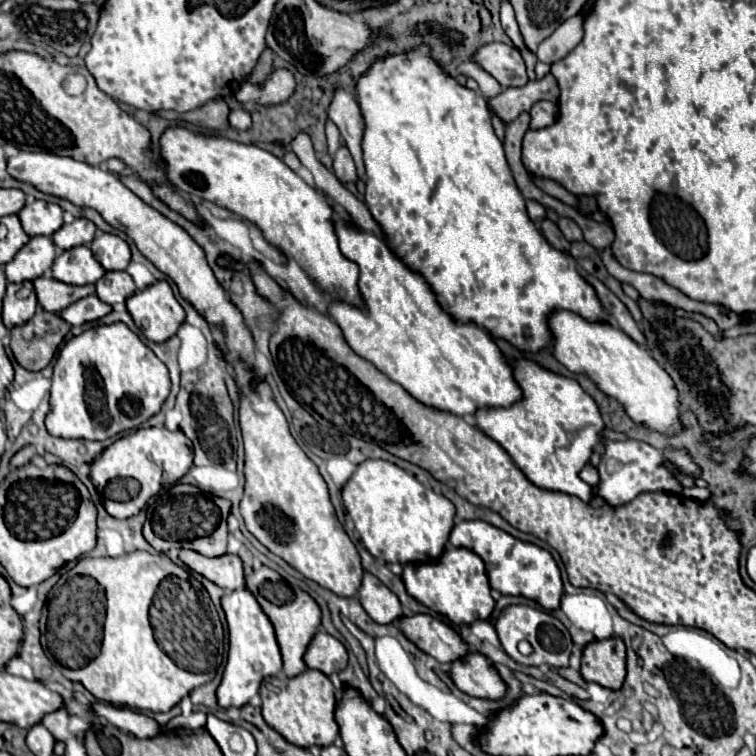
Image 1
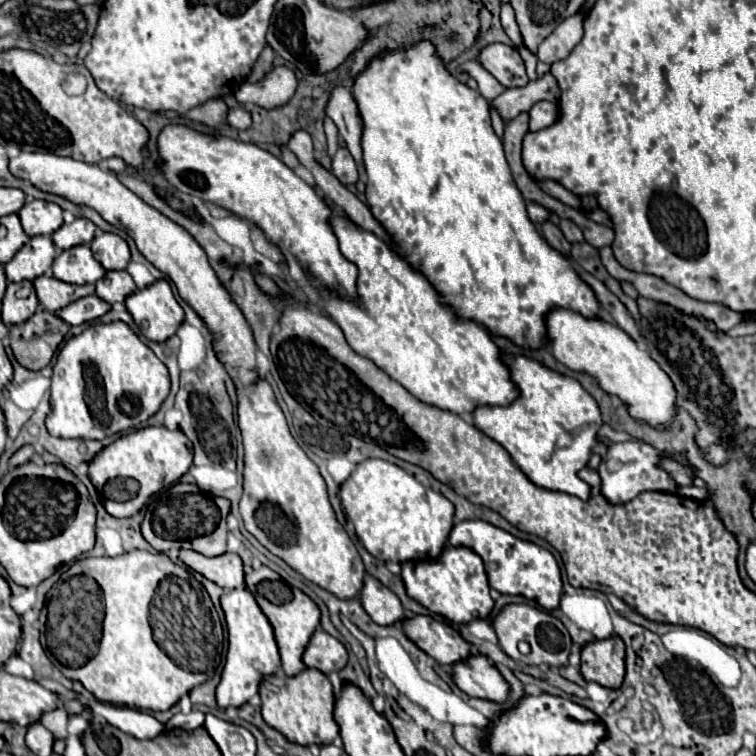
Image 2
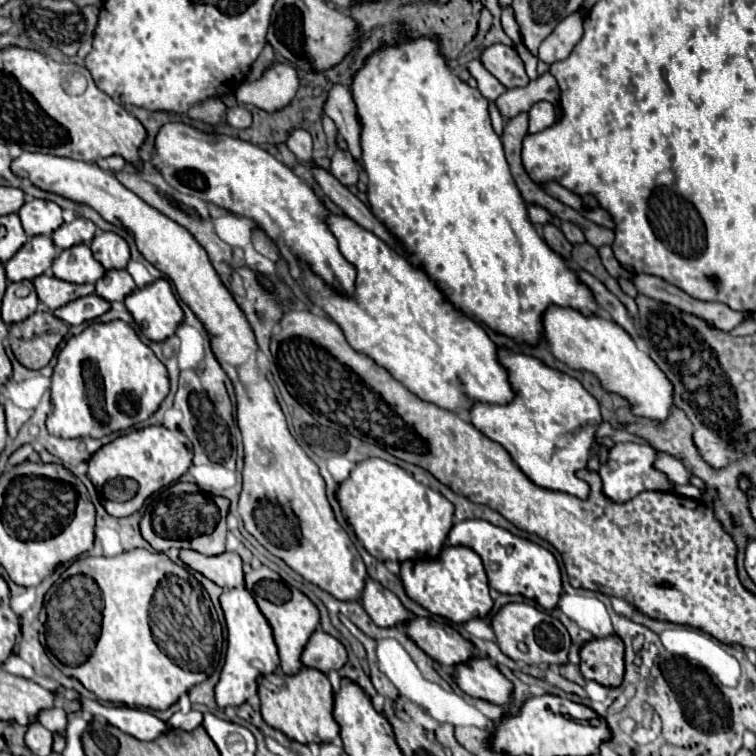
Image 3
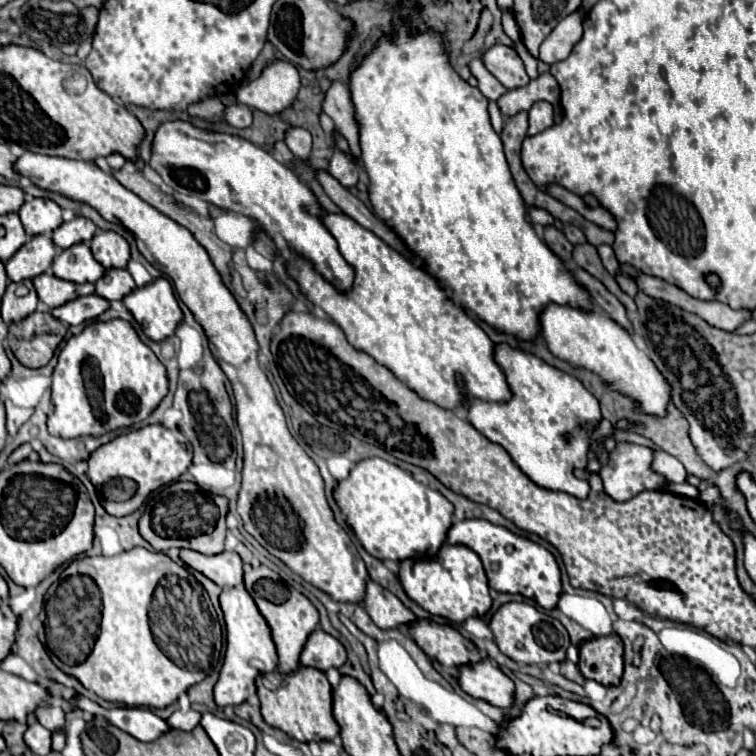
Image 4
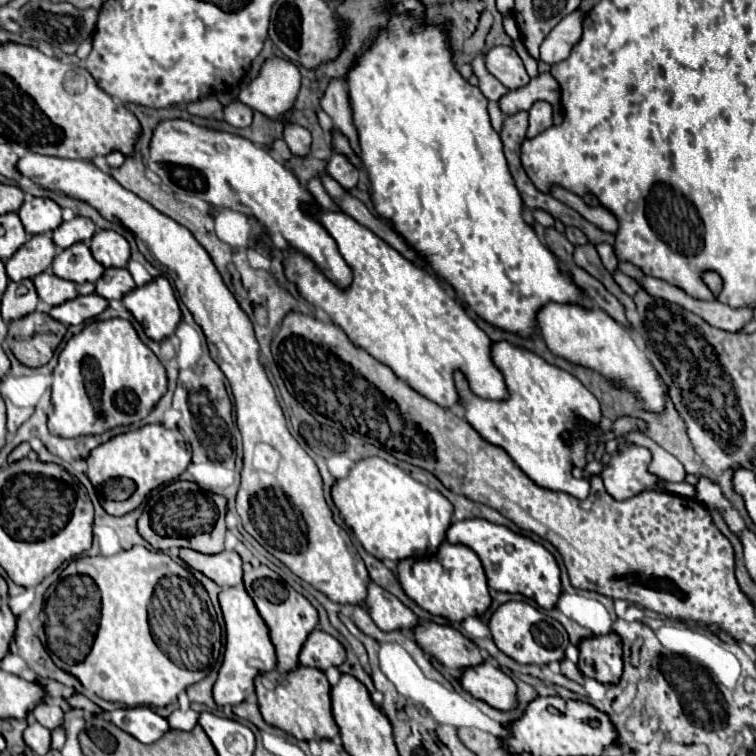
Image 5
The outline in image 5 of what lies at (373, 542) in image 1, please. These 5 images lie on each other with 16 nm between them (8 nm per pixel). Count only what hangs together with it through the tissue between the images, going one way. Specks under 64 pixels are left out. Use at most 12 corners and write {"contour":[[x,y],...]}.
{"contour":[[382,458],[332,498],[378,560],[430,558],[454,508]]}

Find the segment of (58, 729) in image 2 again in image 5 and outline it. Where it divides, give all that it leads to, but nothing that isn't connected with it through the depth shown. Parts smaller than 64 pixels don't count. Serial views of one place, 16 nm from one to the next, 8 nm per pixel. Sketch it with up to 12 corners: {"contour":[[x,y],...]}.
{"contour":[[56,704],[36,706],[34,718],[48,730],[64,726]]}

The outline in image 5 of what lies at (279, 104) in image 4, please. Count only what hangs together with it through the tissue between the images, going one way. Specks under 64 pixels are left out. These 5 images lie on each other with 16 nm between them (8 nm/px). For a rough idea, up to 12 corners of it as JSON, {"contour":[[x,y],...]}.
{"contour":[[270,58],[238,100],[270,118],[292,108],[298,68]]}

